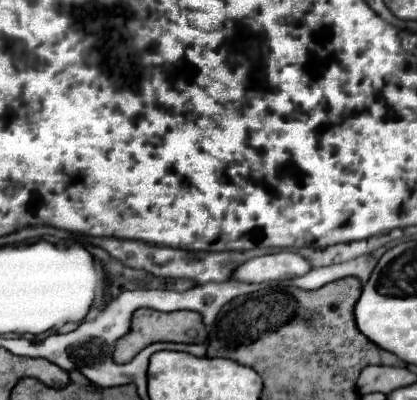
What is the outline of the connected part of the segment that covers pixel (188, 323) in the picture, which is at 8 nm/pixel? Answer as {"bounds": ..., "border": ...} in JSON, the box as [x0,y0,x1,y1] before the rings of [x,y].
{"bounds":[114,308,206,364],"border":[[[140,308],[132,314],[130,330],[116,342],[114,362],[126,364],[130,362],[142,348],[154,342],[206,342],[206,328],[198,312],[156,312],[148,308]]]}

